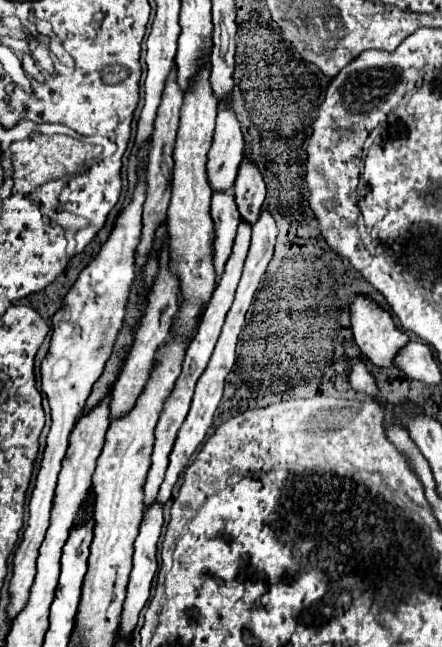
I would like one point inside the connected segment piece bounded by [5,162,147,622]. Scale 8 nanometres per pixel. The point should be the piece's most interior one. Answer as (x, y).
(84, 330)

